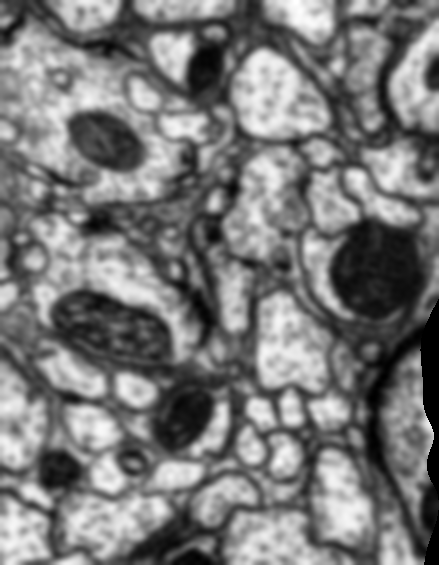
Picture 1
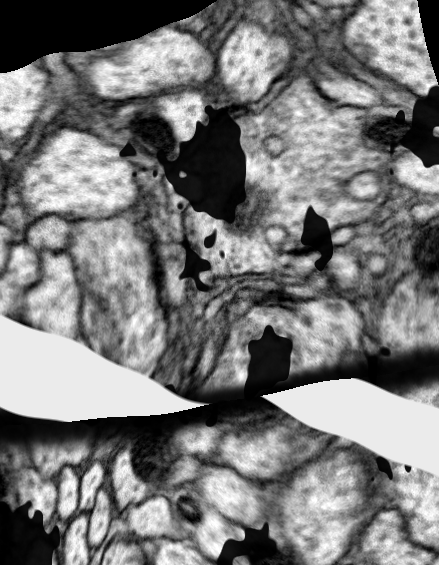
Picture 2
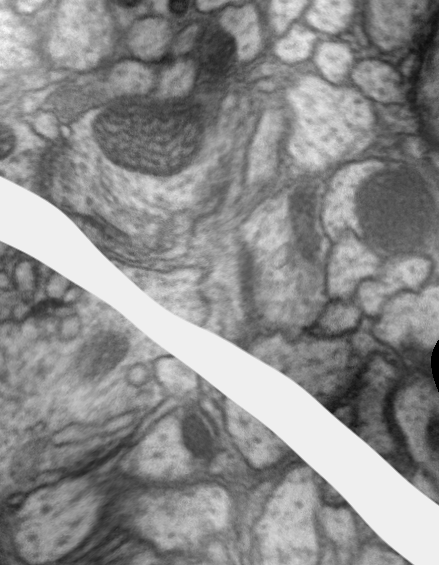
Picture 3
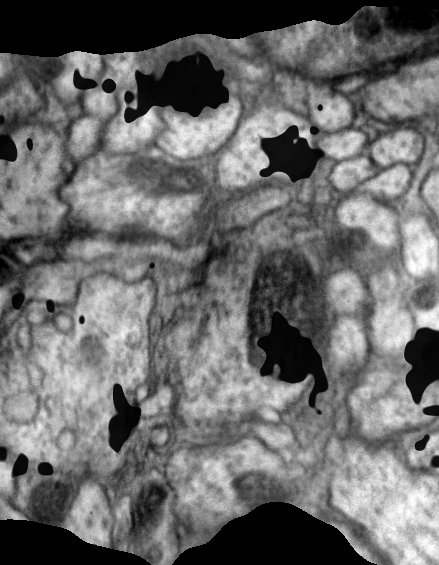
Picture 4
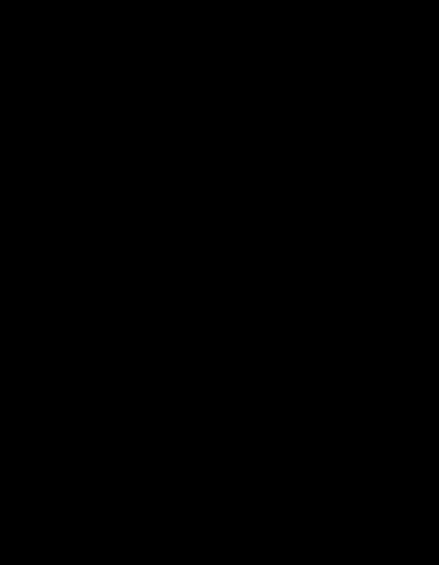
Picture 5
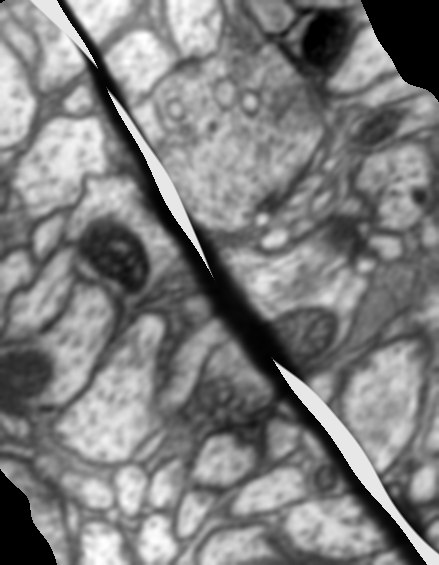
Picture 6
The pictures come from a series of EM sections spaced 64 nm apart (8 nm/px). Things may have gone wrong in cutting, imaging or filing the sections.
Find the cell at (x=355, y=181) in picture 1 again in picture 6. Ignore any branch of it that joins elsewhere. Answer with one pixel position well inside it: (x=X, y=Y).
(x=2, y=278)

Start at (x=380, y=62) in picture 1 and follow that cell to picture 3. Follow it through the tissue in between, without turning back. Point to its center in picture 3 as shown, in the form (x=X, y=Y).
(x=373, y=439)

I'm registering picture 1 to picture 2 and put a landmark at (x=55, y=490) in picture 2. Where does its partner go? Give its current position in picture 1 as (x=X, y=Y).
(x=308, y=403)

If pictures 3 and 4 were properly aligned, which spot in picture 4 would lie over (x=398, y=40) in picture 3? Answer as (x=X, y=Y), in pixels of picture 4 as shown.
(x=379, y=95)

